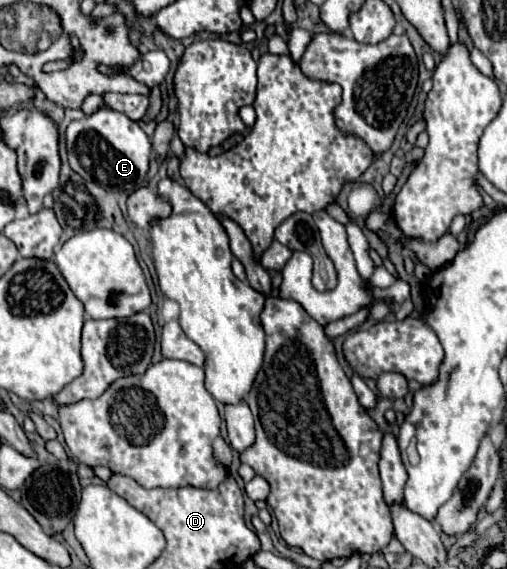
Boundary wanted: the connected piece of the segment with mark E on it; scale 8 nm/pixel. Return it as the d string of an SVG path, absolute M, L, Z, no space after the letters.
M99 109L97 113L73 121L67 127L67 157L71 169L79 173L85 181L97 183L109 193L127 193L145 185L145 175L149 171L151 139L145 131L131 121L125 113L113 109Z

